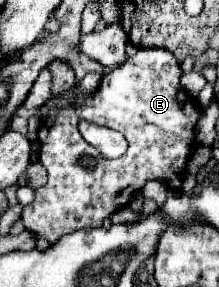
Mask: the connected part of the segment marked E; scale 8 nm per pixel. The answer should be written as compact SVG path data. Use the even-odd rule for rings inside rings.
M139 48L137 54L127 58L121 66L109 70L99 88L91 94L75 94L71 106L65 106L57 116L41 118L39 126L39 162L47 168L49 180L45 186L35 190L35 200L23 208L21 220L29 232L35 236L43 236L49 240L49 244L55 244L61 236L71 234L75 230L83 228L99 228L105 218L109 218L115 210L127 206L131 198L147 184L147 180L159 180L169 184L173 178L181 178L185 172L185 164L191 156L191 150L195 146L195 126L201 116L199 106L195 106L195 100L185 94L181 88L181 66L179 62L167 54L167 50L159 48ZM81 120L117 130L125 136L129 148L123 156L109 160L101 156L97 148L87 144L83 136L79 134L77 124ZM83 154L89 154L97 160L97 166L93 170L87 170L79 164L79 158Z

